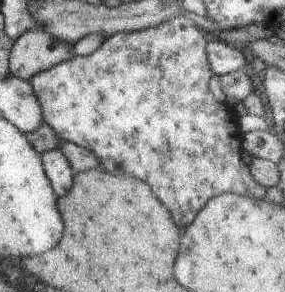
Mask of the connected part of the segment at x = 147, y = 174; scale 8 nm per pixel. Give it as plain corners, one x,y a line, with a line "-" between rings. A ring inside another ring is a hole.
185,16
171,17
169,21
161,23
159,26
151,27
145,30
137,32
118,32
110,37
107,37
102,45
98,47
92,54
86,56
72,56
66,61
62,61
58,65
51,67
50,69
38,72
35,76
29,79
32,84
35,96
41,107
41,114
43,115
43,121
46,122
56,133
62,142
72,142
76,145
80,145
88,151
92,151
97,157
102,169
108,171
108,173
118,173
118,171
124,171
128,175
134,175
142,181
146,181
154,195
166,205
166,209
172,213
172,219
174,223
184,229
188,227
194,217
198,215
198,211
208,203
208,199
212,197
218,197
222,193
240,193
240,195
246,197
256,197
256,199
263,200
265,196
266,188
262,187
252,177
249,166
242,161
242,138
243,133
240,131
238,125
238,116
233,109
229,107
227,103
220,103
216,101
216,97
210,93
208,89
208,79
213,76
212,68
207,60
207,42
204,35
200,32
200,29
195,25
190,18

